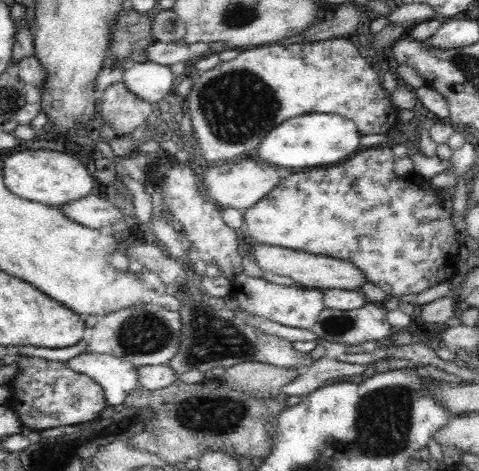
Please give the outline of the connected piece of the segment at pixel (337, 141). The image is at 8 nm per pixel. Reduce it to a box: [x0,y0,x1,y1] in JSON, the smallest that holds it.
[257,114,361,168]

